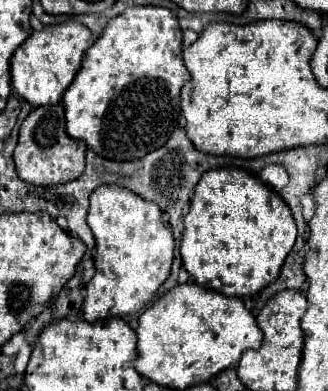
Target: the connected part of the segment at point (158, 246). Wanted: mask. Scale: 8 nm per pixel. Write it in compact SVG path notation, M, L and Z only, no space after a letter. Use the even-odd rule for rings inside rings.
M101 185L91 195L87 223L97 243L95 275L87 283L83 319L93 323L109 317L133 315L147 305L155 291L167 281L173 263L173 233L161 219L161 209L139 195L117 187Z

